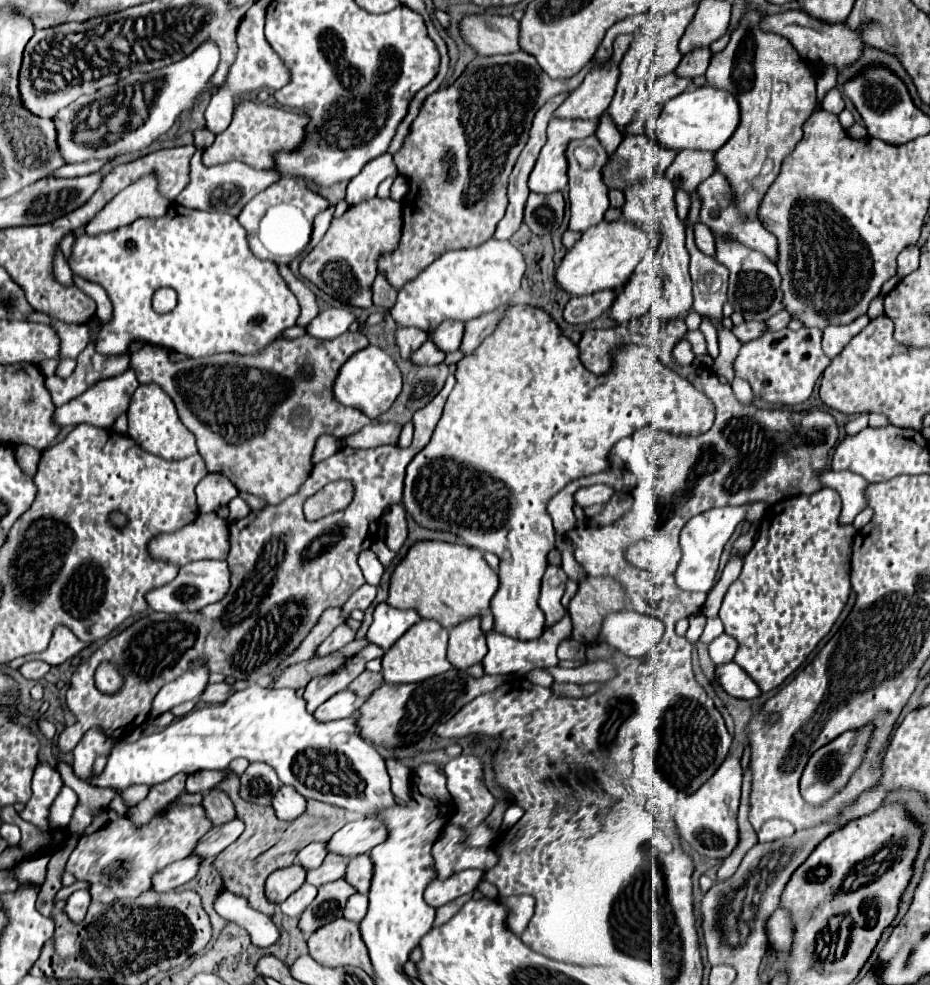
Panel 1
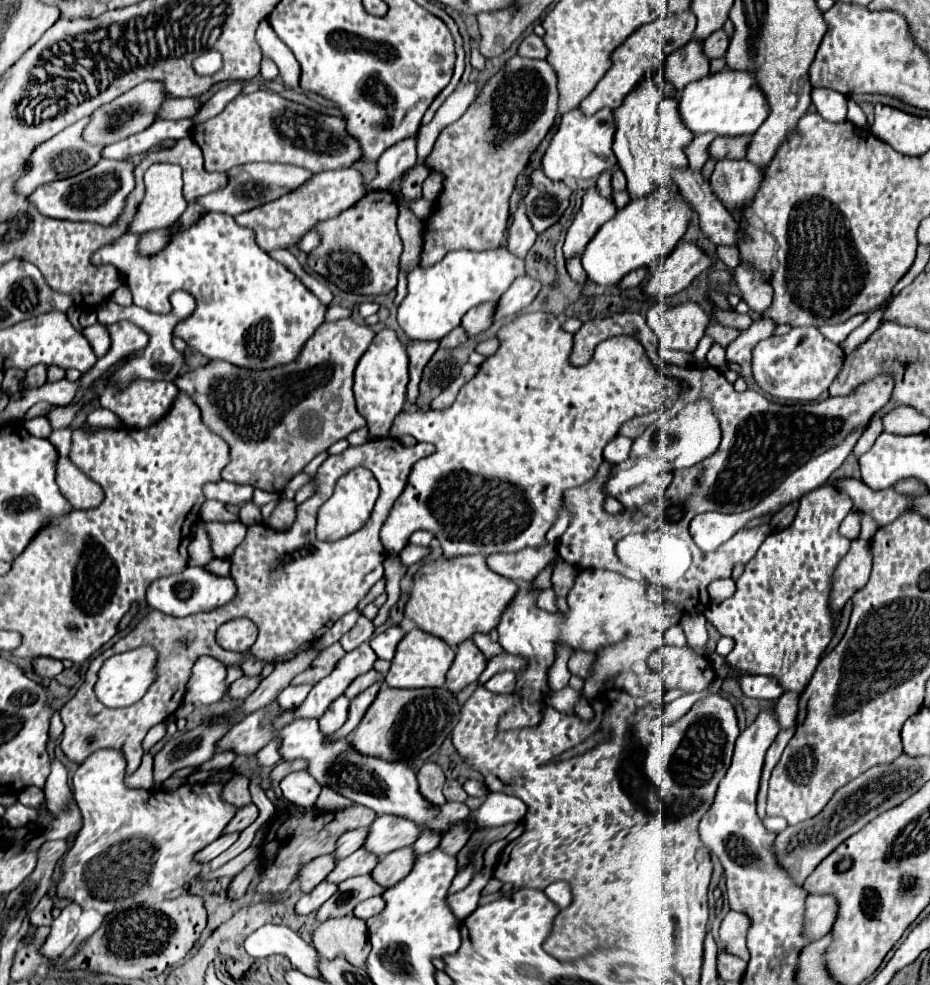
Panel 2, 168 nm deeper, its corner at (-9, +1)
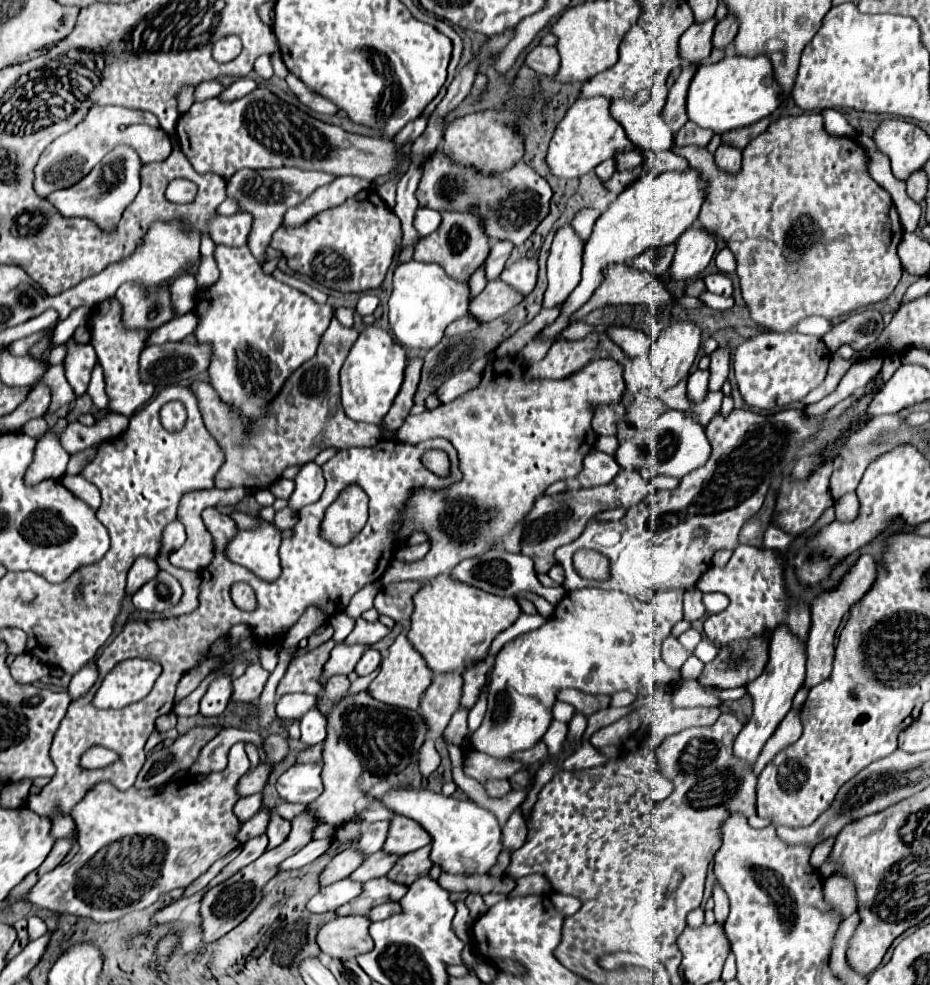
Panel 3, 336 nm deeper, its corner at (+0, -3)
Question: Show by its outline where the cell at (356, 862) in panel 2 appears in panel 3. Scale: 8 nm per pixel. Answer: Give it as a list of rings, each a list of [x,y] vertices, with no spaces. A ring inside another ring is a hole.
[[[384,851],[366,855],[366,861],[362,861],[362,867],[358,867],[348,879],[364,883],[364,881],[376,879],[376,877],[384,877],[392,869],[396,859],[398,859],[398,855],[388,855]]]

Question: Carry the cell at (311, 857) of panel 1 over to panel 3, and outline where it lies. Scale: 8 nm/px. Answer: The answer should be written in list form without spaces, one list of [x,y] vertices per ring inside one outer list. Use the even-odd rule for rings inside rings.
[[[388,821],[364,825],[364,831],[362,831],[360,839],[356,841],[354,849],[358,849],[360,853],[366,853],[366,855],[380,851],[386,841],[386,831],[388,831]]]

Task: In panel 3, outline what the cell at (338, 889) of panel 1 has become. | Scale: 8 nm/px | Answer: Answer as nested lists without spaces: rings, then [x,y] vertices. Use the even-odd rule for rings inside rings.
[[[378,877],[374,881],[362,883],[362,893],[348,901],[346,905],[338,907],[334,913],[340,917],[344,915],[368,915],[368,911],[380,903],[398,901],[406,893],[406,885],[398,885],[388,881],[386,877]]]

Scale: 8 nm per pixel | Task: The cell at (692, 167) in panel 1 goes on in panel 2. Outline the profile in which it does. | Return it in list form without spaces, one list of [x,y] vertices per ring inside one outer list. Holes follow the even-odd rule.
[[[753,135],[747,137],[717,137],[711,147],[709,147],[709,155],[715,159],[721,157],[735,157],[735,159],[743,159],[747,155],[747,147],[751,143]]]

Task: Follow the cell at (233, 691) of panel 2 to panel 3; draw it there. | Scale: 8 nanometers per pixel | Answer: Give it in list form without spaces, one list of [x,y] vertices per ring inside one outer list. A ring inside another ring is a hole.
[[[250,665],[242,677],[234,681],[234,691],[232,691],[232,701],[248,701],[254,703],[268,679],[268,671],[264,671],[260,665]]]

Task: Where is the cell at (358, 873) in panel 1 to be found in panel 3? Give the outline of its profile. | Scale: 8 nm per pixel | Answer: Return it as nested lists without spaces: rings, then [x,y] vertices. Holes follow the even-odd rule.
[[[430,845],[402,855],[398,859],[398,865],[394,865],[394,869],[390,869],[390,875],[386,877],[390,877],[390,881],[400,881],[402,885],[410,885],[414,879],[428,875],[428,869],[432,867],[428,855],[430,855]]]

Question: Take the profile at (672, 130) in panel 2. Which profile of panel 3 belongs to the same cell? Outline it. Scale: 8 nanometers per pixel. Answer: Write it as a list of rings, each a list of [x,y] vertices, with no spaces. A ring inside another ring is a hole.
[[[694,65],[682,67],[676,83],[670,87],[666,105],[662,109],[662,119],[672,129],[672,133],[678,133],[684,127],[684,123],[688,121],[688,117],[686,117],[686,91],[688,91],[688,85],[690,85],[694,73],[696,73]]]

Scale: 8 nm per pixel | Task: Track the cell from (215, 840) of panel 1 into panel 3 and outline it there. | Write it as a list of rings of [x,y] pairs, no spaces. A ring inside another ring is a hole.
[[[262,793],[248,795],[238,799],[238,803],[234,805],[234,815],[238,817],[240,823],[246,823],[254,813],[258,813],[260,807],[262,807]]]

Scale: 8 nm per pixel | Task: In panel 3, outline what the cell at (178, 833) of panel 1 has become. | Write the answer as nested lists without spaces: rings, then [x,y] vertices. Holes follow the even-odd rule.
[[[236,743],[228,755],[228,767],[220,773],[208,775],[184,775],[168,781],[158,789],[136,789],[128,791],[114,789],[110,781],[100,781],[90,787],[82,797],[80,805],[72,809],[72,817],[78,827],[78,845],[80,851],[66,863],[58,865],[50,873],[42,875],[26,901],[42,909],[50,909],[56,913],[70,913],[80,917],[90,917],[94,921],[112,921],[122,915],[150,907],[162,895],[170,893],[176,887],[188,887],[194,879],[198,879],[206,869],[232,851],[238,843],[234,835],[240,829],[240,821],[232,813],[234,803],[238,801],[236,783],[250,769],[250,761],[244,751],[246,743]]]

